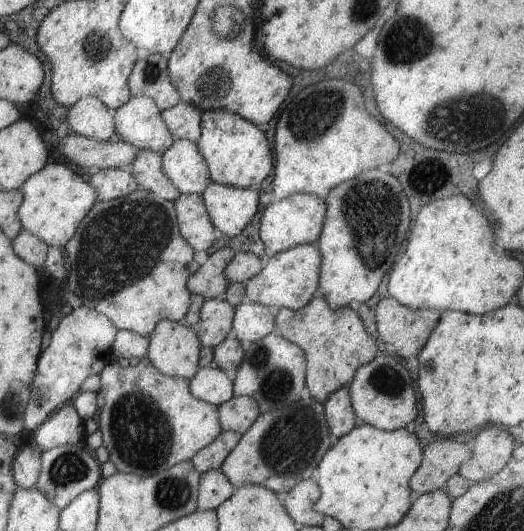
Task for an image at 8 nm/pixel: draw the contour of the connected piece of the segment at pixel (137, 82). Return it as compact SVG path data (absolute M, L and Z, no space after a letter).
M149 53L144 59L137 59L127 82L132 96L148 96L161 110L181 100L170 83L166 55Z

